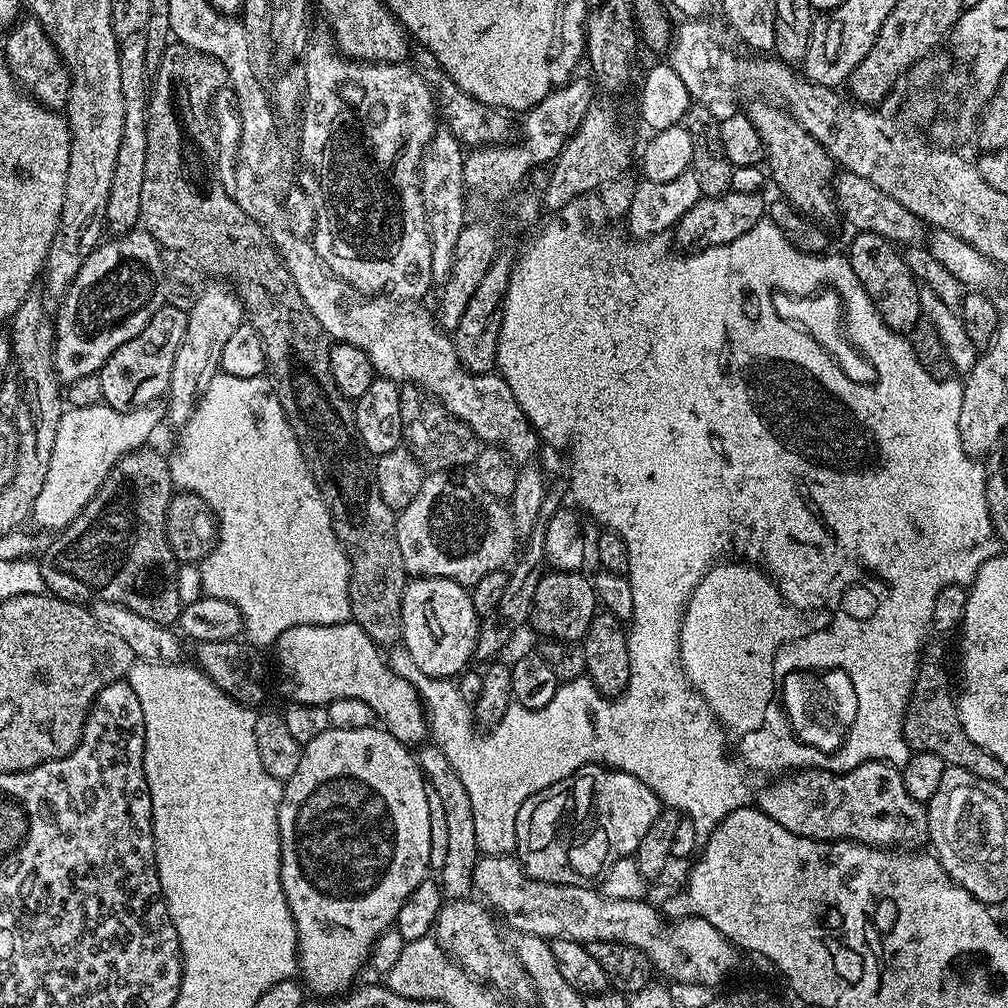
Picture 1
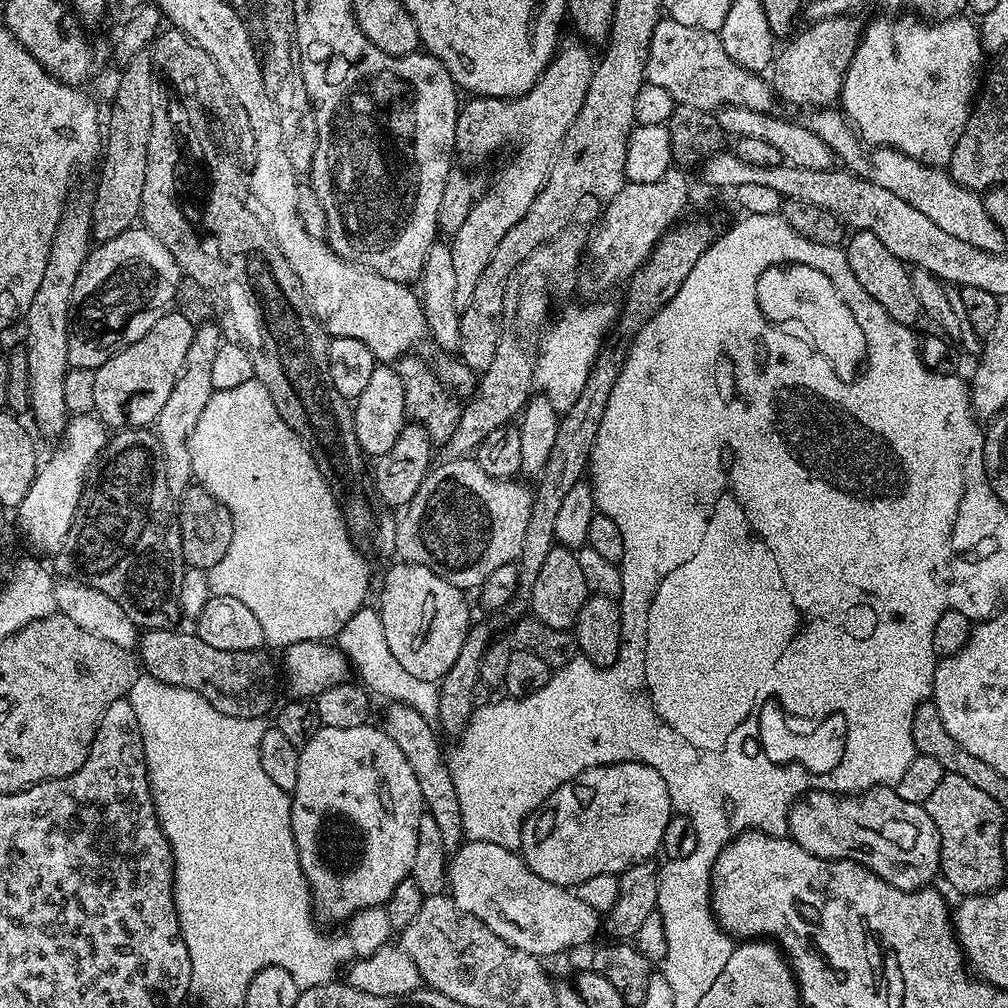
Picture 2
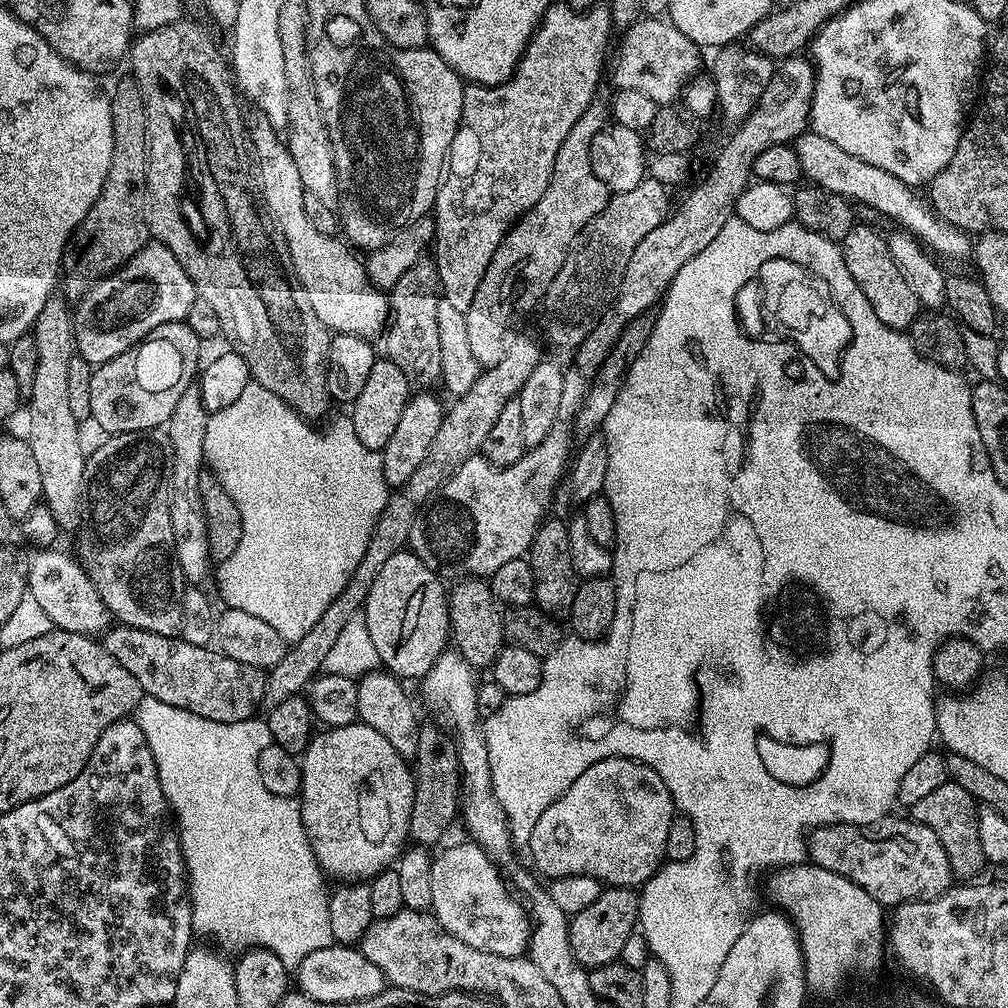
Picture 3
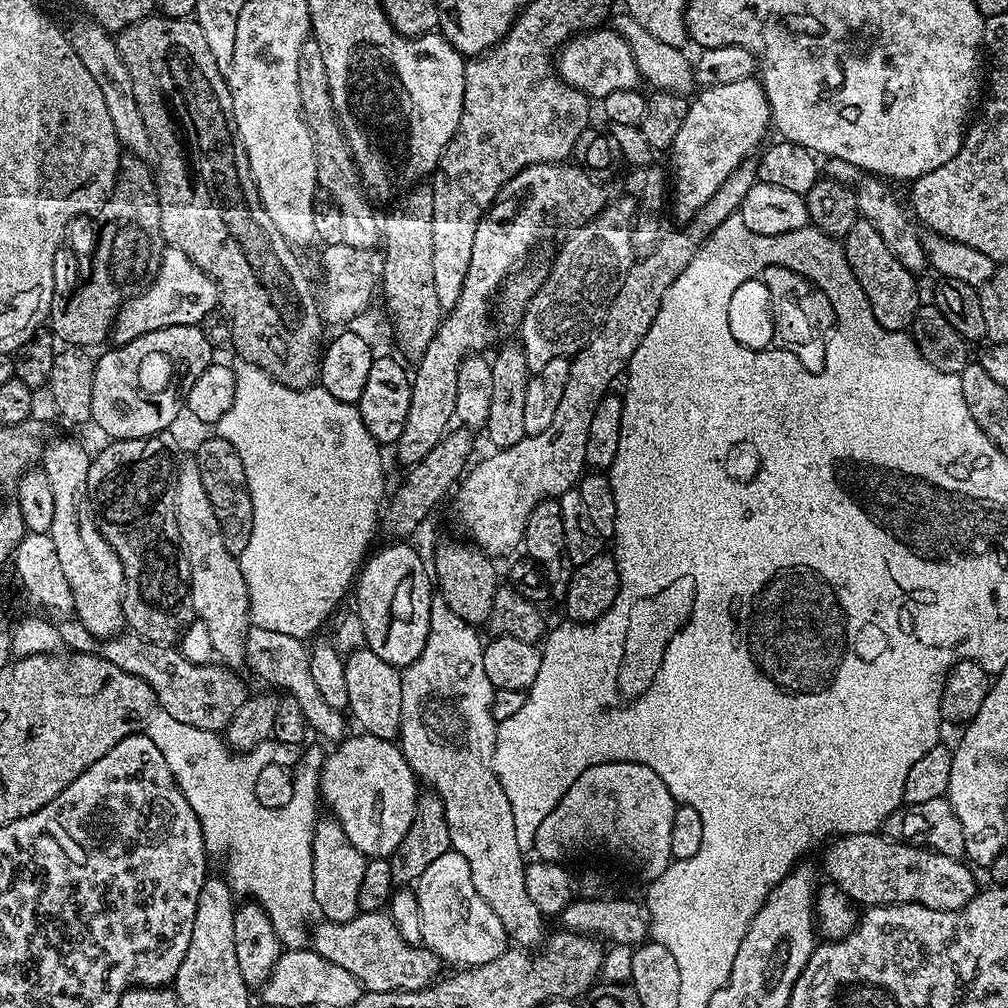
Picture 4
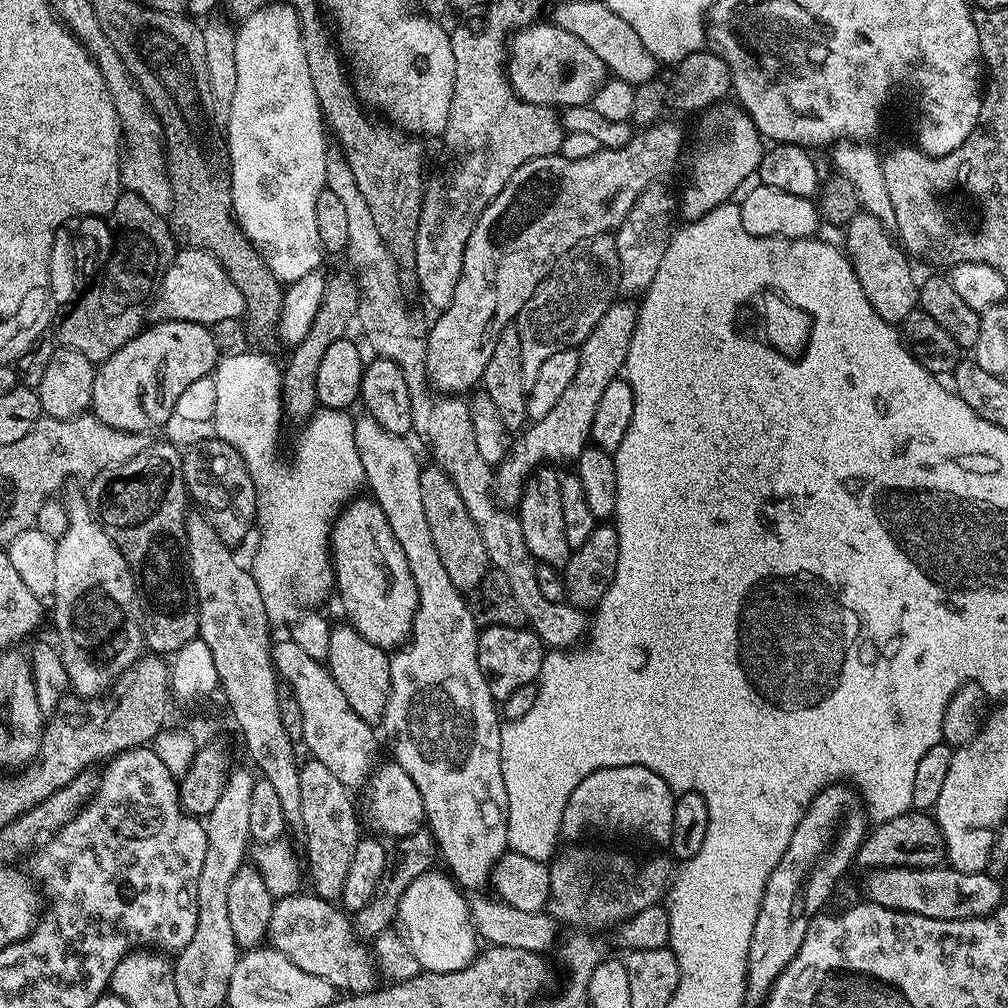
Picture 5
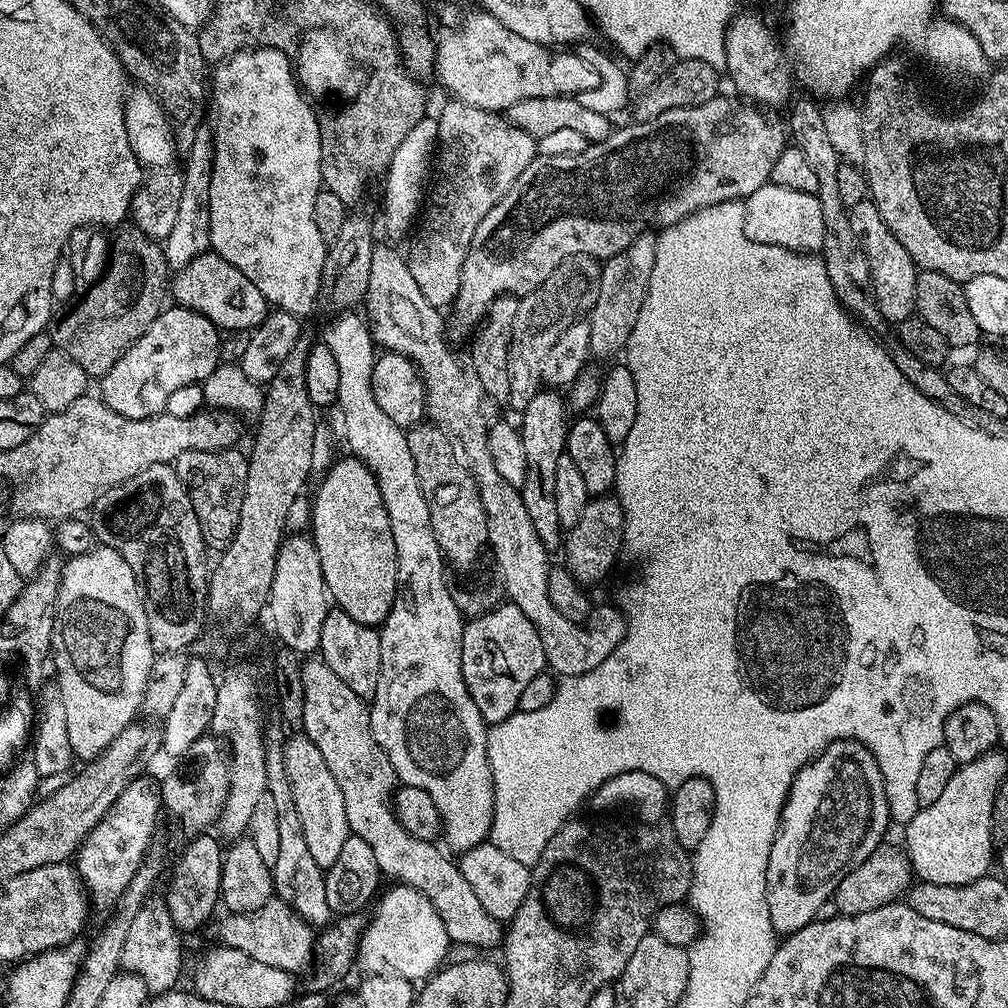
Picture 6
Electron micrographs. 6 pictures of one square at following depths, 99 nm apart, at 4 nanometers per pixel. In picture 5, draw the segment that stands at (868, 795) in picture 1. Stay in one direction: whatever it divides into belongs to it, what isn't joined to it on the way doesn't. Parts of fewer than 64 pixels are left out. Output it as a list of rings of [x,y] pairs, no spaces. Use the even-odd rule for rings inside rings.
[[[951,866],[935,868],[874,868],[864,880],[864,892],[871,903],[898,910],[922,914],[926,918],[965,920],[971,916],[989,916],[1002,903],[1001,881],[983,872],[959,872]]]

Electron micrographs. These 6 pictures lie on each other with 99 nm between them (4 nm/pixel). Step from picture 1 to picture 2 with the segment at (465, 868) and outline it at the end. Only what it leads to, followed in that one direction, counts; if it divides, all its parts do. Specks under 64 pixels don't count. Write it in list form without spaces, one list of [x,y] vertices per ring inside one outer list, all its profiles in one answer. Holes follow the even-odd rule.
[[[392,702],[387,707],[382,721],[384,733],[390,738],[390,742],[394,742],[394,746],[398,746],[398,750],[402,750],[406,762],[410,762],[410,770],[414,770],[414,778],[418,778],[418,790],[422,790],[427,815],[432,816],[434,822],[438,822],[438,831],[442,834],[446,848],[455,850],[466,840],[462,810],[458,806],[458,790],[454,790],[454,778],[452,771],[448,769],[446,752],[440,749],[440,740],[436,737],[437,729],[433,721],[427,720],[410,706]]]

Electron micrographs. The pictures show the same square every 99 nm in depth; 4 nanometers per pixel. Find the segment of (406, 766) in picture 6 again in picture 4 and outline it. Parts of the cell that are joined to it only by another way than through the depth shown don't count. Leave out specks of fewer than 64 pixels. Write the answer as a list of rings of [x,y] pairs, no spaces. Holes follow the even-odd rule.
[[[433,599],[430,606],[430,630],[426,638],[426,646],[420,657],[402,672],[402,722],[400,723],[398,747],[403,752],[408,765],[412,767],[412,771],[423,783],[424,780],[428,783],[425,785],[435,792],[437,798],[442,802],[442,806],[446,810],[446,826],[450,826],[451,851],[462,854],[462,858],[466,858],[466,862],[470,866],[470,878],[474,880],[474,890],[478,890],[478,894],[482,894],[486,906],[490,906],[490,910],[494,910],[494,914],[498,914],[498,922],[502,922],[505,937],[513,945],[525,950],[536,950],[543,945],[546,939],[546,931],[544,932],[546,917],[540,913],[538,906],[534,906],[534,902],[530,902],[530,894],[526,894],[526,878],[524,877],[526,859],[524,860],[525,853],[518,846],[518,834],[514,834],[514,810],[510,810],[510,798],[506,798],[506,790],[502,790],[494,770],[494,750],[496,749],[496,729],[498,727],[498,723],[491,717],[491,700],[494,689],[490,678],[486,678],[486,666],[482,666],[484,644],[476,632],[479,631],[462,618],[458,618],[458,614],[454,614],[454,610],[450,610],[450,606],[446,606],[444,600]]]

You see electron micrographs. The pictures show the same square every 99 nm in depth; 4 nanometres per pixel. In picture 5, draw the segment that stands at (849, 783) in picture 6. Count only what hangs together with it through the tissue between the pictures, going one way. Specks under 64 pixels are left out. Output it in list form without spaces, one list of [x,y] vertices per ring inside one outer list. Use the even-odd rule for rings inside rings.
[[[847,783],[830,784],[815,798],[804,811],[804,816],[794,830],[794,838],[790,838],[790,846],[786,846],[786,854],[774,866],[770,878],[764,887],[762,902],[756,910],[756,921],[752,927],[752,937],[748,943],[748,971],[744,986],[744,999],[749,1005],[763,1005],[776,979],[786,970],[786,966],[798,954],[798,946],[802,946],[802,938],[806,938],[808,922],[819,904],[828,900],[828,895],[836,888],[836,883],[844,876],[848,867],[853,867],[856,853],[860,851],[860,843],[870,831],[870,821],[866,815],[866,805],[855,787]]]

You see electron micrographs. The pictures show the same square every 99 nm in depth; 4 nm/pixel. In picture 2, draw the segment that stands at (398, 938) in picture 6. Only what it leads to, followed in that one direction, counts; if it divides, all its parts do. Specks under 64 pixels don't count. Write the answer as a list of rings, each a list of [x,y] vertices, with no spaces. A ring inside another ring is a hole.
[[[468,840],[451,853],[447,861],[447,891],[453,902],[466,914],[481,920],[510,946],[539,958],[564,952],[567,948],[576,948],[579,944],[588,944],[595,938],[596,931],[602,928],[601,913],[582,902],[575,891],[563,884],[546,882],[546,878],[538,878],[538,874],[534,874],[534,870],[525,864],[523,856],[513,849],[494,846],[494,842]]]

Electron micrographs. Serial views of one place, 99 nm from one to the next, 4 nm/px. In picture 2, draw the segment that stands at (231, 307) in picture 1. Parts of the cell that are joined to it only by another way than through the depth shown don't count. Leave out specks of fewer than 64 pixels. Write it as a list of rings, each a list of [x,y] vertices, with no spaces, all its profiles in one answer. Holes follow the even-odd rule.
[[[205,322],[196,328],[190,350],[186,350],[186,362],[182,366],[180,377],[174,382],[174,390],[170,390],[170,398],[166,398],[166,406],[162,406],[162,414],[158,414],[154,425],[164,455],[166,486],[174,498],[183,496],[194,482],[192,451],[188,439],[194,434],[194,426],[198,426],[198,418],[202,418],[202,410],[206,410],[206,402],[210,402],[212,397],[213,361],[221,343],[220,328],[216,322]]]

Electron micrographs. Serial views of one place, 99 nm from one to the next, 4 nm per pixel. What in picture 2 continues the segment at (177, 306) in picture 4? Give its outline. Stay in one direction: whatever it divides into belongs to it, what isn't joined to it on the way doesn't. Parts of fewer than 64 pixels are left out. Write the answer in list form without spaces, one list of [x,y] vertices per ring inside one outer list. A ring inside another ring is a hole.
[[[143,226],[127,228],[122,234],[97,243],[89,251],[82,270],[78,270],[78,282],[74,282],[72,319],[68,326],[69,365],[95,370],[101,368],[115,352],[138,342],[138,338],[148,333],[158,318],[173,311],[181,279],[181,270],[170,250],[166,250],[164,243]]]

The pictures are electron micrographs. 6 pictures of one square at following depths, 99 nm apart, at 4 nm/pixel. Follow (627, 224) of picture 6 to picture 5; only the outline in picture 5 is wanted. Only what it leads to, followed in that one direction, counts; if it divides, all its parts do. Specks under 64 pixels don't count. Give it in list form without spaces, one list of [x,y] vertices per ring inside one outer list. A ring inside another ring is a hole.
[[[657,122],[651,124],[649,128],[639,129],[639,131],[633,135],[632,141],[626,146],[622,146],[621,148],[601,148],[599,152],[595,152],[590,158],[571,160],[559,154],[554,156],[539,156],[530,162],[526,162],[522,166],[518,166],[518,170],[514,170],[510,182],[506,182],[506,186],[502,186],[500,193],[488,203],[486,210],[478,218],[478,222],[474,226],[474,230],[466,242],[466,250],[462,258],[462,274],[458,278],[458,286],[454,286],[454,298],[451,300],[450,306],[443,309],[443,311],[437,315],[440,317],[438,317],[433,324],[431,321],[430,327],[427,329],[426,374],[428,375],[429,385],[431,385],[437,393],[464,394],[467,388],[473,387],[472,389],[475,389],[484,379],[486,362],[490,362],[490,354],[494,354],[494,346],[498,342],[502,330],[509,327],[509,325],[515,321],[516,316],[522,310],[522,306],[526,306],[530,294],[534,294],[534,290],[548,277],[549,272],[551,272],[556,263],[558,263],[575,244],[581,244],[583,240],[592,240],[596,236],[607,236],[615,233],[617,228],[622,226],[623,220],[626,218],[627,214],[629,214],[638,196],[652,184],[663,181],[665,179],[663,176],[668,176],[675,170],[676,163],[680,160],[680,151],[684,148],[684,132],[676,124],[664,123],[665,122]]]

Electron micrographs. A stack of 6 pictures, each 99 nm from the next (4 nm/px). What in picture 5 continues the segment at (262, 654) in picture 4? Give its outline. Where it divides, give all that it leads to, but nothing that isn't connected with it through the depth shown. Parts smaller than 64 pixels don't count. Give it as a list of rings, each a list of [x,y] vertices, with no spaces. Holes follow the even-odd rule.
[[[284,638],[277,644],[275,641],[271,650],[277,677],[290,686],[294,698],[298,698],[298,706],[302,706],[303,747],[308,747],[312,751],[309,752],[311,759],[327,766],[342,786],[349,790],[363,789],[378,764],[373,725],[350,710],[350,702],[346,702],[342,690],[338,690],[338,682],[334,682],[327,667],[321,661],[310,658],[310,654],[300,649],[291,638]]]

